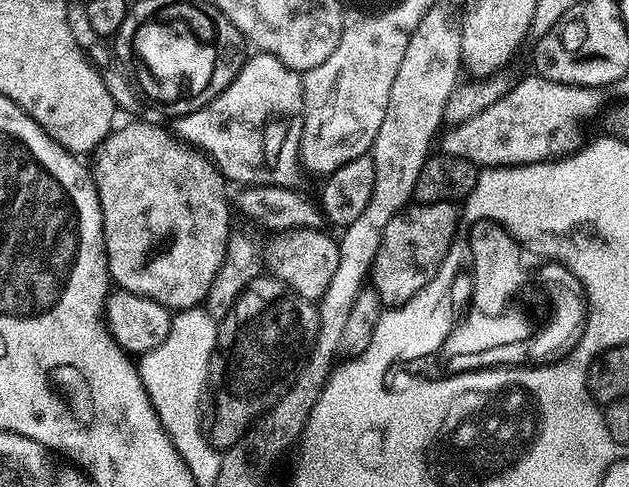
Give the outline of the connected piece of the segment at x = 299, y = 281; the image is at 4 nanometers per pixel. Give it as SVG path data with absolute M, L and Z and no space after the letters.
M289 228L287 232L275 233L272 238L262 248L262 260L267 271L269 268L281 280L281 285L297 292L302 299L319 301L338 266L337 237L327 236L320 228Z

